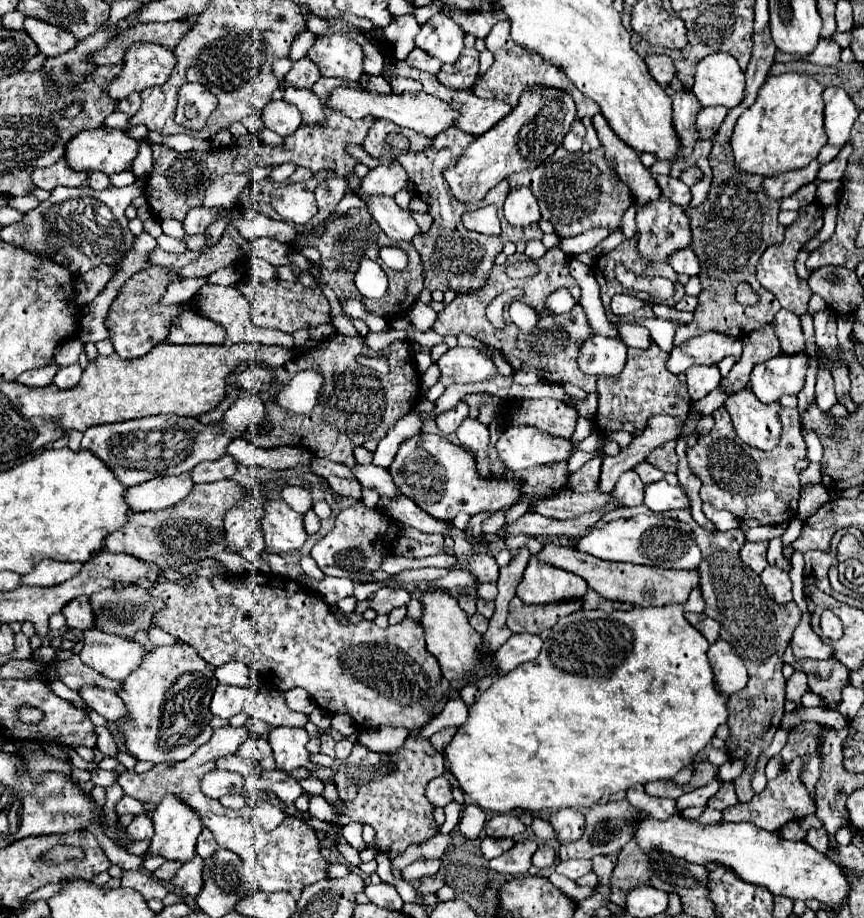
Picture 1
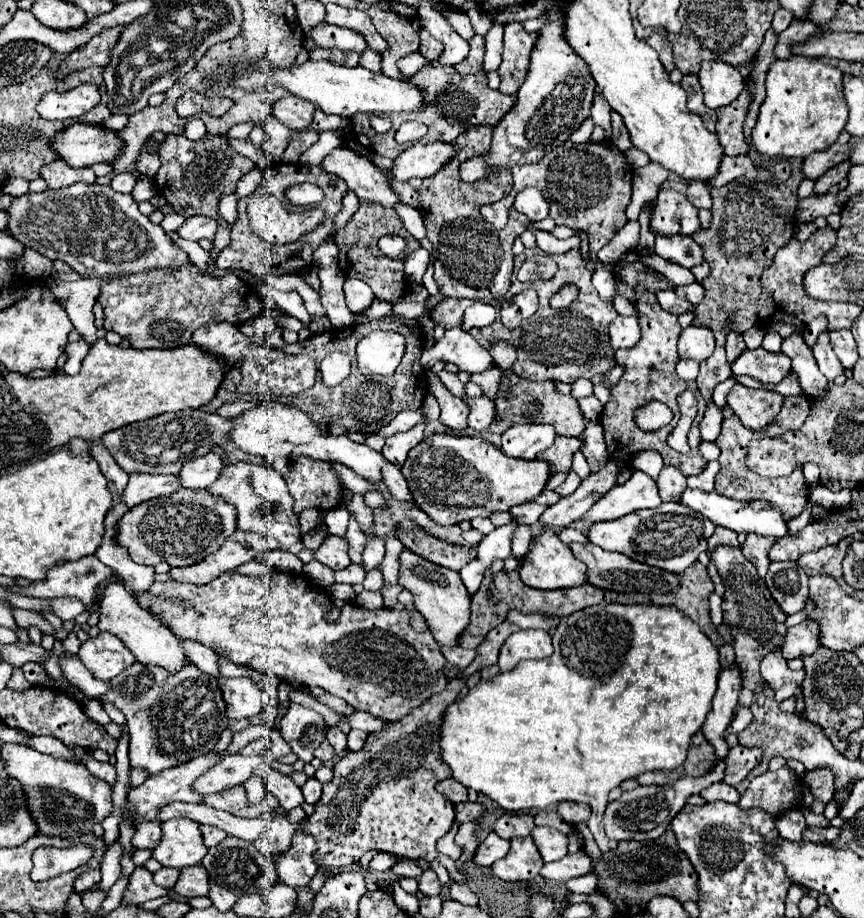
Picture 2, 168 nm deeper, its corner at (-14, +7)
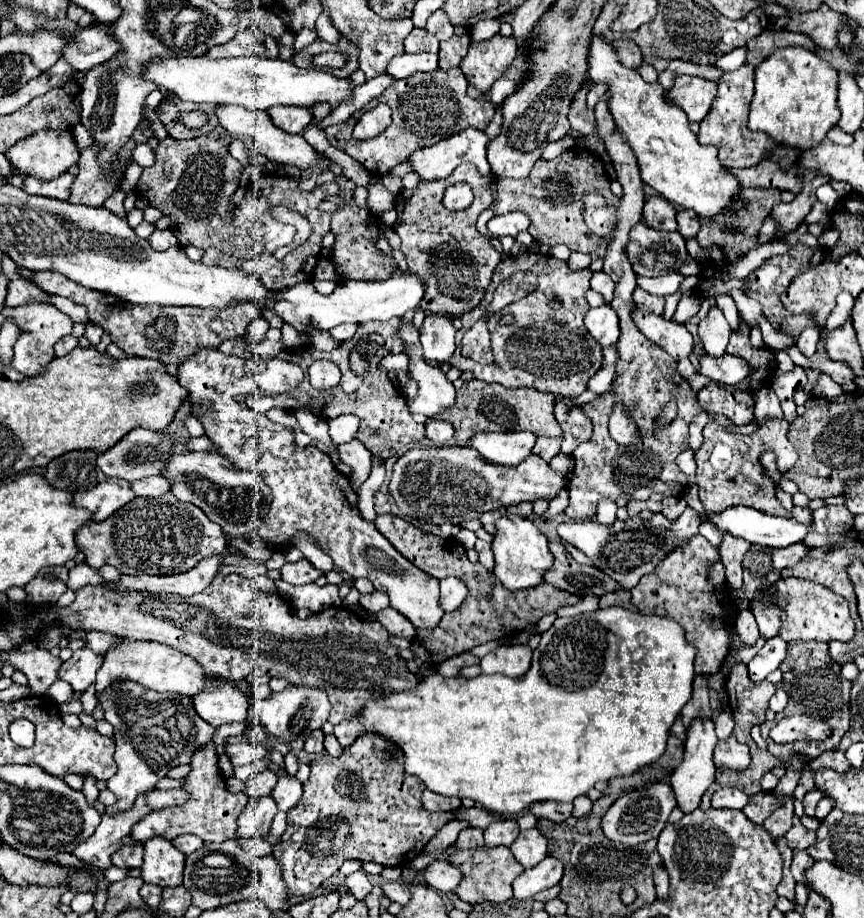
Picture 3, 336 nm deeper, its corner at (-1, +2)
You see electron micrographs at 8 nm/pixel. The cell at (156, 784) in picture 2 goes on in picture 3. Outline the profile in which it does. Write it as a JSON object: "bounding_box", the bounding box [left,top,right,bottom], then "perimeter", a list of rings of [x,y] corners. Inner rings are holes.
{"bounding_box":[72,795,150,869],"perimeter":[[[140,795],[134,807],[126,813],[118,813],[116,817],[104,813],[102,823],[96,827],[96,833],[90,837],[90,841],[78,845],[72,855],[94,869],[108,869],[110,855],[120,847],[120,839],[130,835],[132,825],[138,823],[146,813],[150,813],[150,809],[144,801],[144,795]]]}

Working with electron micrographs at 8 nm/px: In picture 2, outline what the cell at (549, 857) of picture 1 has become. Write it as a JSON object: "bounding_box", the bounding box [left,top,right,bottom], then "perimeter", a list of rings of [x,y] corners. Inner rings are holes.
{"bounding_box":[531,826,567,862],"perimeter":[[[535,826],[531,832],[545,862],[555,862],[567,854],[567,836],[549,826]]]}

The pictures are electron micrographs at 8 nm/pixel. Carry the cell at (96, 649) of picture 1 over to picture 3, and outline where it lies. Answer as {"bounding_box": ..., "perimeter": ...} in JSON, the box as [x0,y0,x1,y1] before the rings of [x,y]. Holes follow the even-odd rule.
{"bounding_box":[58,647,104,691],"perimeter":[[[82,647],[60,665],[58,679],[70,683],[76,691],[84,691],[96,681],[96,671],[100,669],[102,661],[104,659],[98,657],[90,647]]]}

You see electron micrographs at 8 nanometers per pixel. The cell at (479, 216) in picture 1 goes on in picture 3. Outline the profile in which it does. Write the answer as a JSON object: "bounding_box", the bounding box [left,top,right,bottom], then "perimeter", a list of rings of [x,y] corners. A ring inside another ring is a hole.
{"bounding_box":[496,149,618,259],"perimeter":[[[570,149],[552,161],[536,161],[532,173],[526,179],[500,179],[496,213],[524,211],[530,217],[530,235],[536,243],[568,245],[570,251],[596,253],[600,259],[606,255],[606,239],[590,235],[582,217],[582,195],[598,191],[608,203],[618,203],[618,197],[610,191],[610,179],[606,175],[602,159],[586,149]]]}

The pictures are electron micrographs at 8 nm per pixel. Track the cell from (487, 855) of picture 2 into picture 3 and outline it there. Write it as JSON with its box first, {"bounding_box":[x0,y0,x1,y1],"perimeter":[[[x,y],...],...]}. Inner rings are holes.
{"bounding_box":[424,859,462,893],"perimeter":[[[436,859],[424,869],[424,881],[438,893],[448,893],[458,887],[458,883],[462,881],[462,873],[446,859]]]}

